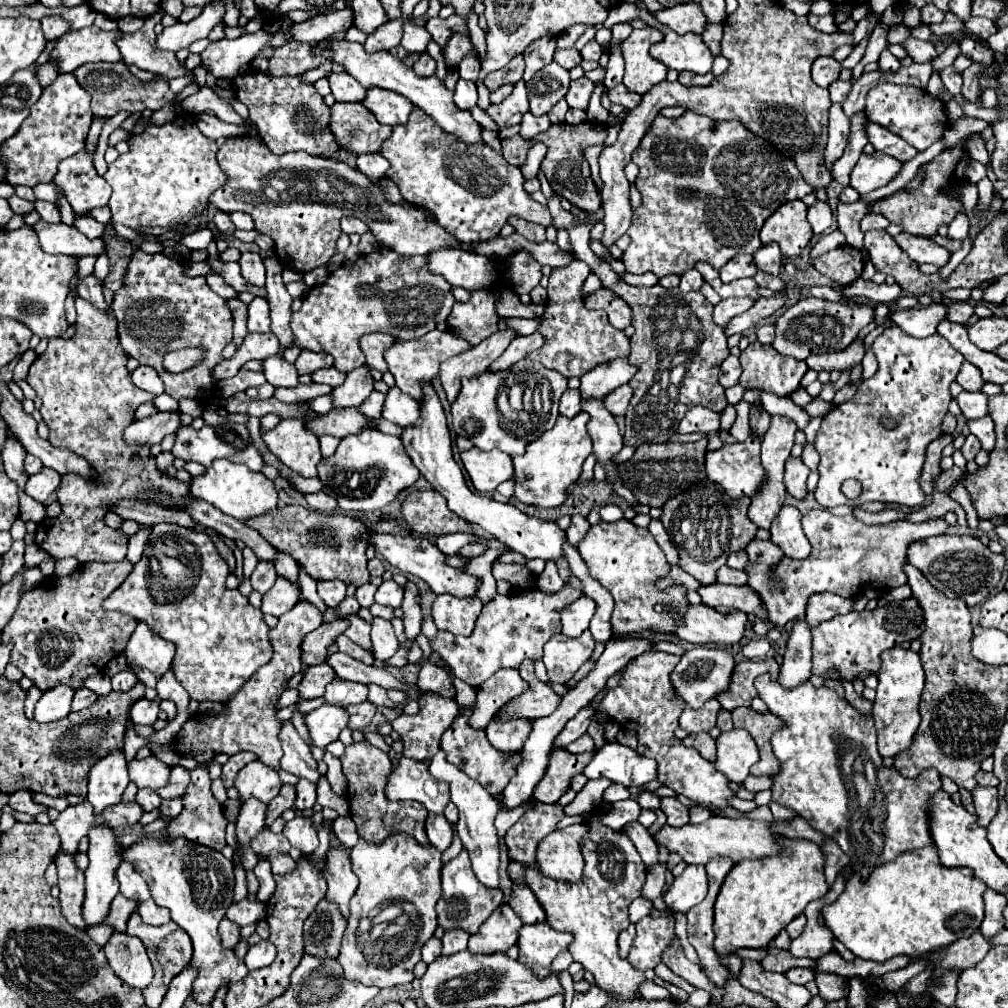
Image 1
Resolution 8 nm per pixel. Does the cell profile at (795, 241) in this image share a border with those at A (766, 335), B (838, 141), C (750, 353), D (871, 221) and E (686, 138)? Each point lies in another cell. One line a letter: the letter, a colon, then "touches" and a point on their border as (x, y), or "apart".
A: apart
B: apart
C: apart
D: apart
E: touches (773, 213)

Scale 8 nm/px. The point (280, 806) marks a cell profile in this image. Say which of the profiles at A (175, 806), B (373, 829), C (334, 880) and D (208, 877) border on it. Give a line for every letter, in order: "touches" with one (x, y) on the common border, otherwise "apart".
A: apart
B: apart
C: apart
D: apart

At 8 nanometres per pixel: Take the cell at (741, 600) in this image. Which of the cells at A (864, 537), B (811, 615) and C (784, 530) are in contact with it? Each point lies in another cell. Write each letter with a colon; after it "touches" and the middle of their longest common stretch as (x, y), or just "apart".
A: touches (759, 600)
B: apart
C: apart

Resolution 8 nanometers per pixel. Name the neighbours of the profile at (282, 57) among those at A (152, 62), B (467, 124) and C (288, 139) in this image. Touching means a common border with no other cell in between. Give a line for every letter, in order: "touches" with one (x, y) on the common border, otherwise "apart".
A: apart
B: touches (314, 52)
C: touches (283, 75)

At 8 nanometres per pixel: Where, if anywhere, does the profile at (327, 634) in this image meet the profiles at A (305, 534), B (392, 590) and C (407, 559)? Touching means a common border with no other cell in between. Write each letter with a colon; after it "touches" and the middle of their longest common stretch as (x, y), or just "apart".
A: apart
B: apart
C: apart

